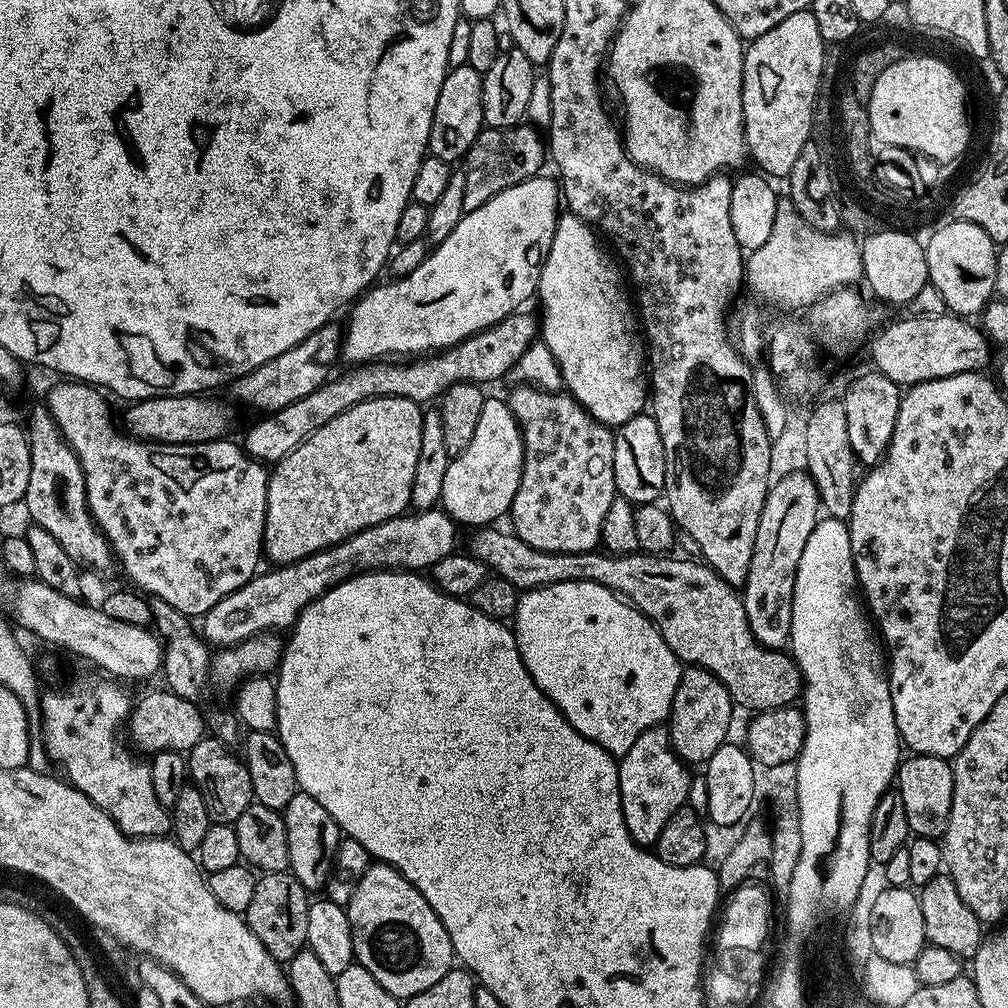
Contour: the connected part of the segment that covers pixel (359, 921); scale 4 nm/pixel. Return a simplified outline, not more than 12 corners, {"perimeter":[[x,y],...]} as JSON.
{"perimeter":[[397,868],[346,905],[355,963],[390,994],[454,967],[446,926]]}

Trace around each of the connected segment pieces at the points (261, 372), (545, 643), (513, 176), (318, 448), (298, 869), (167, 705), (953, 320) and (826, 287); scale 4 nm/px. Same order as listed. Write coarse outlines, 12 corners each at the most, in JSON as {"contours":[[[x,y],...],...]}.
{"contours":[[[329,322],[230,391],[267,414],[329,379],[344,328]],[[601,584],[517,599],[516,645],[569,726],[624,756],[682,662]],[[528,122],[485,127],[464,155],[465,212],[541,175],[546,140]],[[370,398],[268,478],[263,555],[293,564],[411,505],[424,412]],[[297,791],[282,810],[288,867],[323,889],[342,833],[326,806]],[[167,690],[132,705],[137,753],[187,754],[205,739],[193,701]],[[953,314],[886,325],[871,367],[911,386],[980,372],[983,327]],[[777,199],[770,239],[746,256],[747,287],[811,306],[859,285],[857,237],[814,230]]]}

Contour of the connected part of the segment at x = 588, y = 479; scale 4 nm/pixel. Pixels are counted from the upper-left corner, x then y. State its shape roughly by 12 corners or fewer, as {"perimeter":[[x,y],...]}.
{"perimeter":[[567,391],[506,396],[524,439],[511,531],[591,552],[613,429]]}

